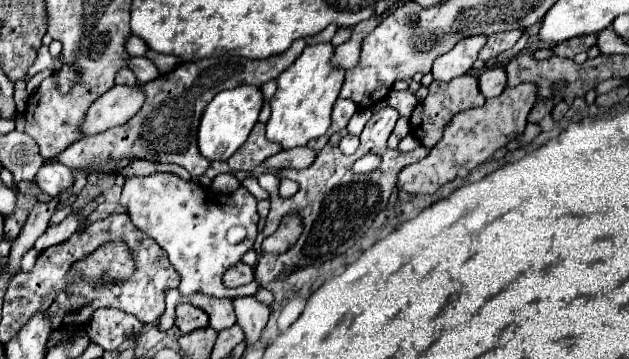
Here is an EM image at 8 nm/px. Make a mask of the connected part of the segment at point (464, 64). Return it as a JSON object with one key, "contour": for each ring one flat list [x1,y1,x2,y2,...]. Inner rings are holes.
{"contour":[[470,36,466,40,460,40,460,44,456,44,448,54,434,60,432,66,434,80,450,82,452,78,466,74,470,66,476,62,478,50,484,46,484,42,486,42,484,36]]}

